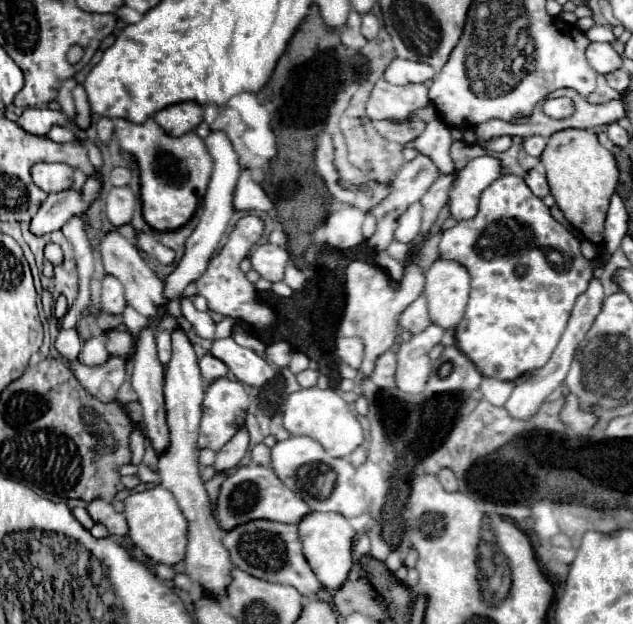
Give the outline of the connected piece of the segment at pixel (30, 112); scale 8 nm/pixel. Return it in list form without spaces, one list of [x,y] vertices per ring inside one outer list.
[[[28,107],[20,119],[18,125],[32,133],[32,135],[48,135],[48,131],[52,129],[52,125],[60,125],[60,127],[70,127],[70,121],[66,119],[66,115],[62,111],[52,111],[48,107]]]

